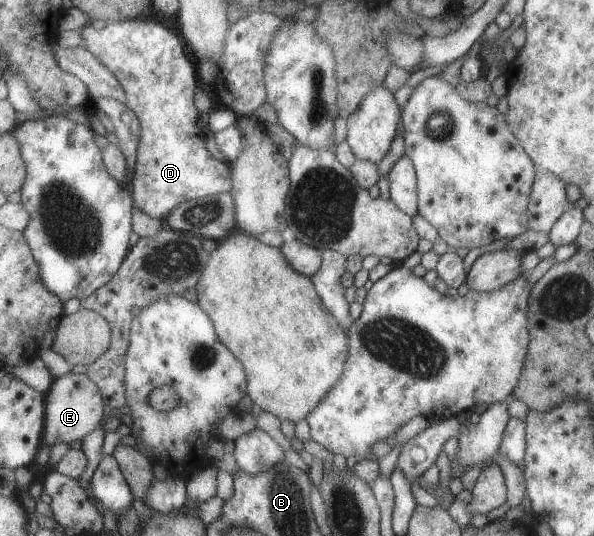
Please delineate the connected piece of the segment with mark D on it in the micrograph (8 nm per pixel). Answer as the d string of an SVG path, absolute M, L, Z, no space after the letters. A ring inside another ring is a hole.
M131 18L124 19L118 22L108 22L106 23L107 27L103 29L95 29L88 22L82 28L79 28L79 35L83 39L83 47L87 48L93 57L103 65L107 67L107 71L111 75L115 76L115 79L119 82L119 85L125 91L125 105L135 113L136 117L139 119L139 127L141 127L141 135L139 135L139 143L137 144L136 149L136 161L132 169L132 179L130 182L131 185L131 196L132 196L132 205L135 205L139 211L143 211L145 215L149 217L157 218L158 220L166 218L168 213L180 203L187 201L189 199L202 198L208 195L218 194L221 192L229 192L231 189L231 176L230 176L230 166L223 159L218 161L213 158L207 149L205 148L205 129L199 125L197 121L197 109L193 104L193 94L201 87L201 83L197 80L197 64L195 61L190 59L189 53L187 52L187 47L185 46L184 40L181 38L181 35L177 37L171 29L167 29L165 25L157 23L157 21L141 21L141 19Z

